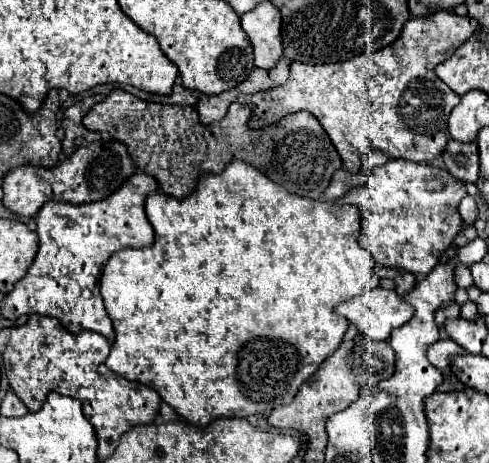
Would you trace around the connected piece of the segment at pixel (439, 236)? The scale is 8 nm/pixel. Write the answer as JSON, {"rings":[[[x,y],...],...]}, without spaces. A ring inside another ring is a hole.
{"rings":[[[390,159],[376,167],[362,187],[354,187],[338,199],[336,205],[354,203],[360,207],[360,243],[372,253],[376,263],[402,267],[414,275],[426,277],[434,265],[438,265],[440,253],[452,245],[464,225],[458,203],[466,195],[466,185],[454,179],[446,169]]]}

